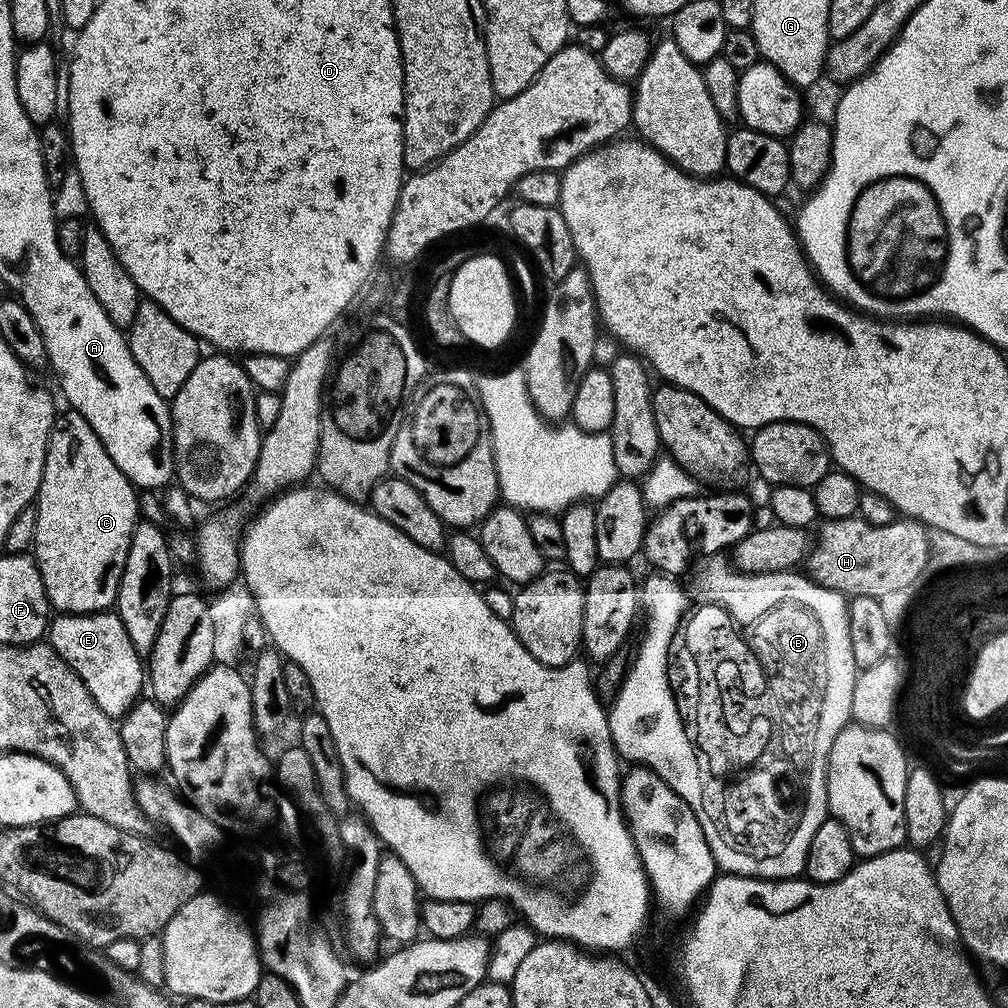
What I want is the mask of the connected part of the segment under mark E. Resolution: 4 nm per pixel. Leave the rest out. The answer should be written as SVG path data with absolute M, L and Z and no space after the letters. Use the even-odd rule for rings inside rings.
M115 611L91 612L81 616L60 614L48 625L47 643L82 678L86 690L98 702L102 714L113 718L123 718L137 700L141 699L146 688L146 668L140 660L141 653L136 651L122 618Z

